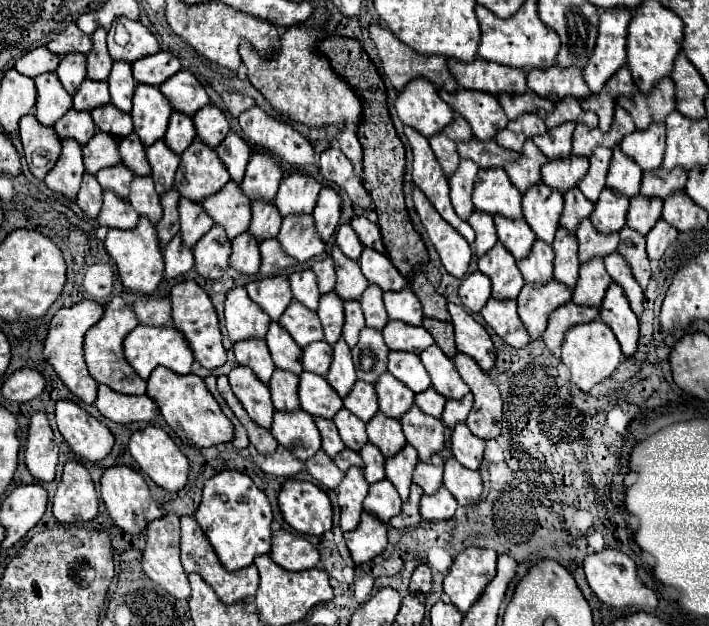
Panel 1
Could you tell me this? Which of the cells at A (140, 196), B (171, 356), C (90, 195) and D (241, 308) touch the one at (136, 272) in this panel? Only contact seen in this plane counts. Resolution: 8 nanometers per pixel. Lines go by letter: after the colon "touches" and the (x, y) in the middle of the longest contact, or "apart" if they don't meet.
A: touches (148, 218)
B: apart
C: apart
D: apart

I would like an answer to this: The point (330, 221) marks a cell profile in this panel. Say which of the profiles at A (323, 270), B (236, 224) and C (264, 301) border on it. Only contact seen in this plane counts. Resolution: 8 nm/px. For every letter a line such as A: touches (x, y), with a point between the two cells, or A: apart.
A: apart
B: apart
C: apart

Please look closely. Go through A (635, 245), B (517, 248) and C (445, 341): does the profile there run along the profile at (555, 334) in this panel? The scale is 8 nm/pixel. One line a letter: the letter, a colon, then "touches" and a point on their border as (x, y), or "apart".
A: apart
B: apart
C: apart

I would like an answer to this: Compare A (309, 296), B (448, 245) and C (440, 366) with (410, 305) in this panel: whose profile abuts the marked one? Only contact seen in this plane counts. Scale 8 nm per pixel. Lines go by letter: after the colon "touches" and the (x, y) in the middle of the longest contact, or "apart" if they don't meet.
A: apart
B: apart
C: apart

